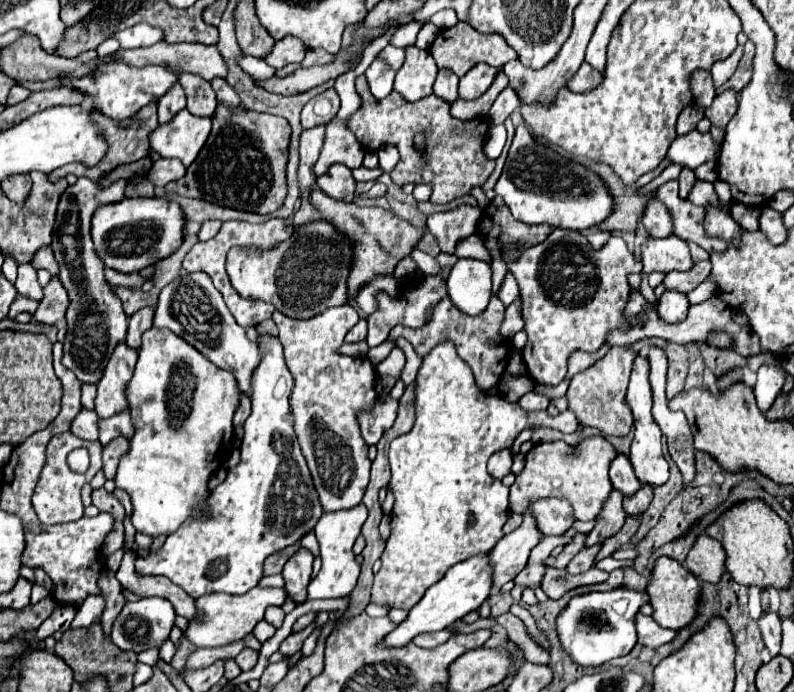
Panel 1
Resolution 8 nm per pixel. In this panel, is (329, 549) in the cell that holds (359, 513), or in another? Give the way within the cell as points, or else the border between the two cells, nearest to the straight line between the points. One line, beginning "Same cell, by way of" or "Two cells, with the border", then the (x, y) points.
Same cell, by way of (334, 553)

